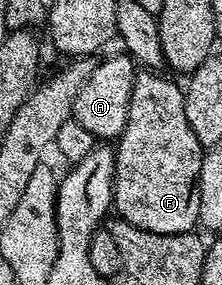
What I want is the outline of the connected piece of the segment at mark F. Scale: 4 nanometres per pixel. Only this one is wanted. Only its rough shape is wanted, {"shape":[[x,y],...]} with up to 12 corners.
{"shape":[[134,80],[114,146],[115,213],[146,232],[200,221],[205,147],[184,90]]}

